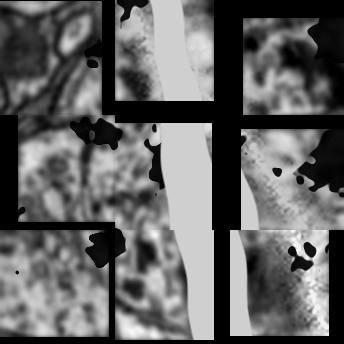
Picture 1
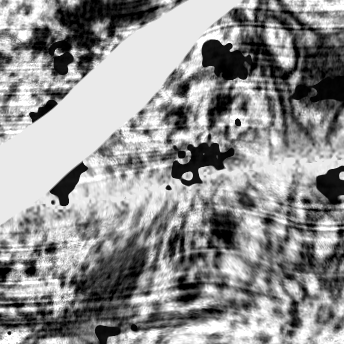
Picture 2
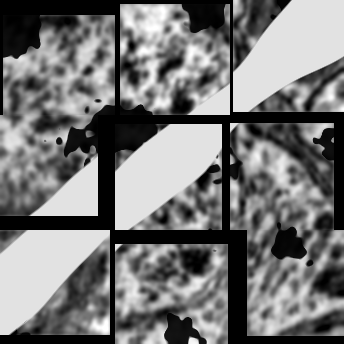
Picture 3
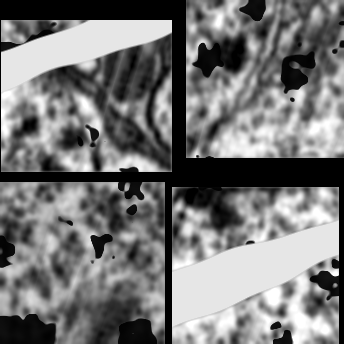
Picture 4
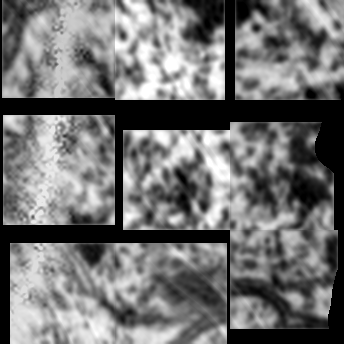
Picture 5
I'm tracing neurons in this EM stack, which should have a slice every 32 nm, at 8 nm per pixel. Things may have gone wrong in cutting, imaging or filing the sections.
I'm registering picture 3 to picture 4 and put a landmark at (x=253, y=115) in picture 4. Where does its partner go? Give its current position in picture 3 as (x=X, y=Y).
(x=204, y=311)

